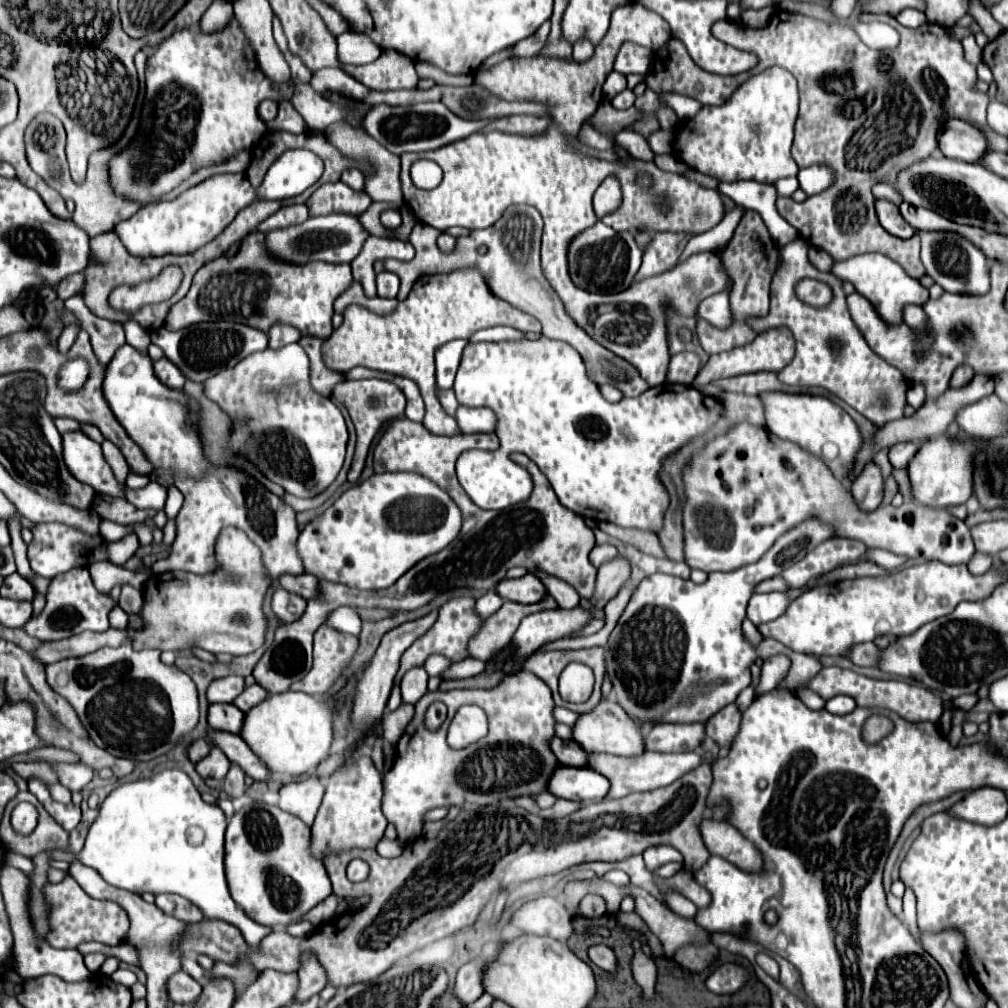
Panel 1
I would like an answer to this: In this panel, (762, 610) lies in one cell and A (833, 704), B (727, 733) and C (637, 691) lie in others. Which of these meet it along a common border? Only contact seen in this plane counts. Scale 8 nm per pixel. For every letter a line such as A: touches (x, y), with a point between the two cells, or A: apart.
A: apart
B: apart
C: touches (747, 604)

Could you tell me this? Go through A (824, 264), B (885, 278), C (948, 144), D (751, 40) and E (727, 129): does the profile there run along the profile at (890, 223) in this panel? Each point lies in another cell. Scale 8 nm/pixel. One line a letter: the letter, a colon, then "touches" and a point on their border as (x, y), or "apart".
A: apart
B: apart
C: apart
D: touches (885, 228)
E: apart

